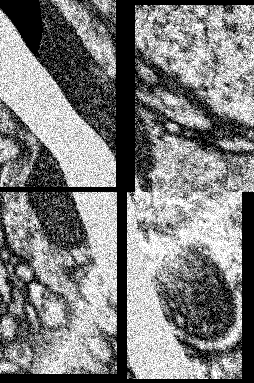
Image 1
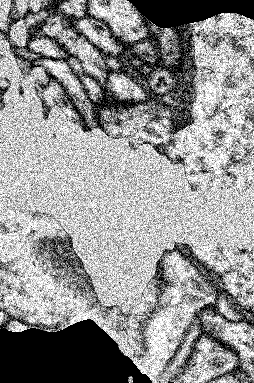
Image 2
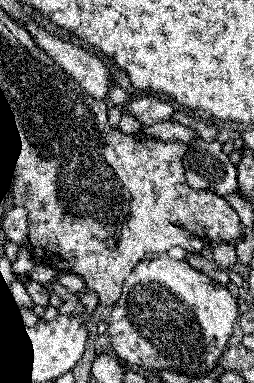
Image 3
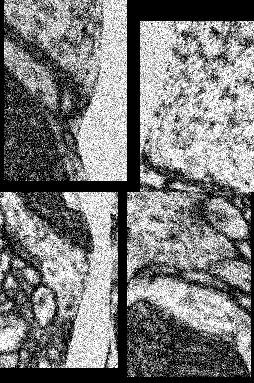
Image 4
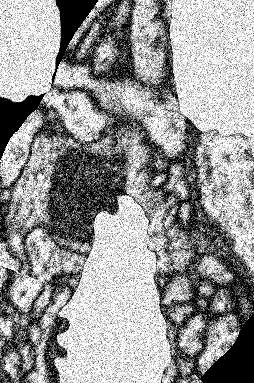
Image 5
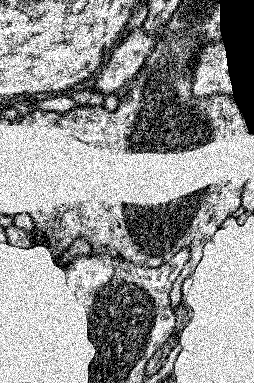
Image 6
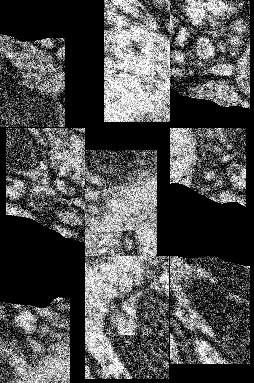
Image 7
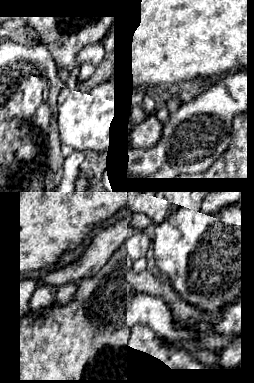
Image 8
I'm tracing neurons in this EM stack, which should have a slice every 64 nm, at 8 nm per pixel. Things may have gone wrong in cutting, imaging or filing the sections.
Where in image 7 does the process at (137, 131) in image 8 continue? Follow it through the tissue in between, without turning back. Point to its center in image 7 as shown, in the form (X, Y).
(241, 178)

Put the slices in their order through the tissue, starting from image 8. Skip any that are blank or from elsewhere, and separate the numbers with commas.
8, 7, 3, 4, 1, 6, 5, 2

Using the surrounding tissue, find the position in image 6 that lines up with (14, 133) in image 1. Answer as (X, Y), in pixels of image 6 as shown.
(213, 57)

